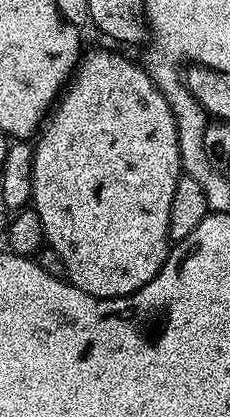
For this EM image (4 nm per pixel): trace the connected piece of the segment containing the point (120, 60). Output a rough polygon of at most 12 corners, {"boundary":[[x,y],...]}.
{"boundary":[[91,50],[34,139],[66,281],[137,292],[173,243],[177,124]]}

